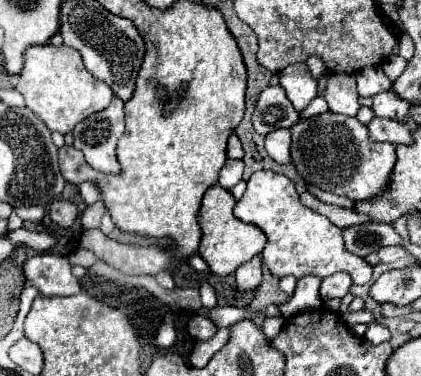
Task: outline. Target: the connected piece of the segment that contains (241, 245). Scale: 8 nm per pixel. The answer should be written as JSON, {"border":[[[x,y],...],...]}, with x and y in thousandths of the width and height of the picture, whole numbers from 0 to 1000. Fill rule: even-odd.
{"border":[[[506,492],[482,519],[477,566],[473,566],[473,598],[482,614],[473,678],[492,694],[492,705],[501,710],[501,726],[530,731],[530,737],[549,731],[568,705],[577,705],[591,689],[601,689],[606,678],[615,678],[629,652],[629,620],[615,604],[582,593],[553,572],[558,540],[563,535],[549,519],[549,508],[530,503],[525,492]]]}

